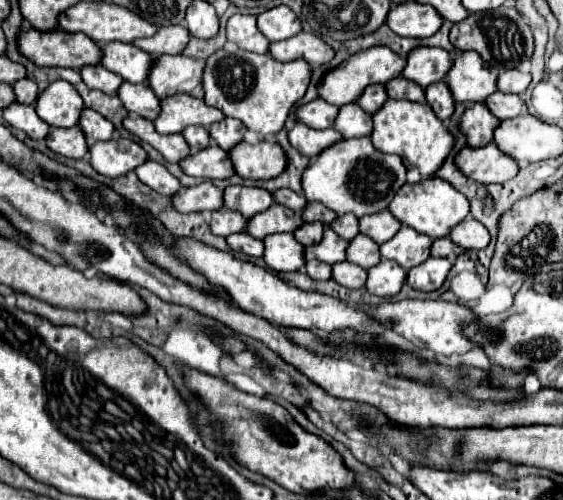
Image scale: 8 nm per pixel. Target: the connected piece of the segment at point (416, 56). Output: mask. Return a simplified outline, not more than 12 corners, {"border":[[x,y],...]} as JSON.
{"border":[[415,48],[403,78],[421,88],[443,82],[453,56],[443,48]]}

